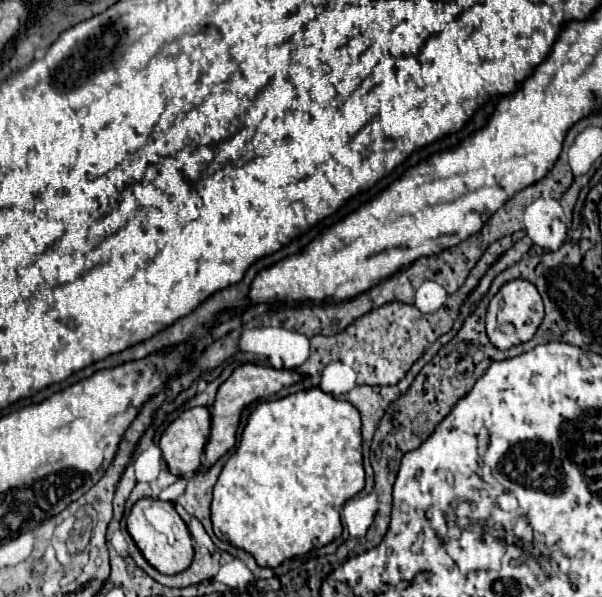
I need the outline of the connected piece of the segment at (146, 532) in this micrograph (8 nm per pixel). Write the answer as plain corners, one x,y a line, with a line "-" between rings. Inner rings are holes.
139,499
139,501
133,505
133,509
131,509
129,517
127,517
127,531
129,531
129,535
133,537
135,545
137,545
139,551
143,553
143,557
145,557
159,573
175,575
175,573
179,573
179,571
185,571
185,569
191,565
191,561
193,561
193,541
191,541
191,535
189,535
189,529
187,529
187,525
185,525
185,521
175,513
175,539
173,539
173,543
169,543
167,537
161,535
161,533
157,533
155,527
153,527
153,525
147,521
147,517
145,517
145,509
151,507
151,505
157,505
157,507
163,507
163,509
173,509
171,503
163,503
163,501
159,501
159,499

